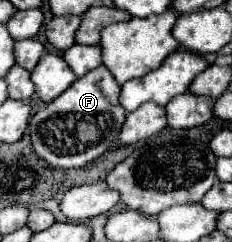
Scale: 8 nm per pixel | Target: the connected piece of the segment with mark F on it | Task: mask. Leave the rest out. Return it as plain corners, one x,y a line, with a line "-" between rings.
105,65
77,79
67,91
63,91
57,99
47,103
31,117
29,131
35,153
53,167
63,169
83,167
89,161
99,159
119,143
119,131
127,115
119,103
119,93
121,85

